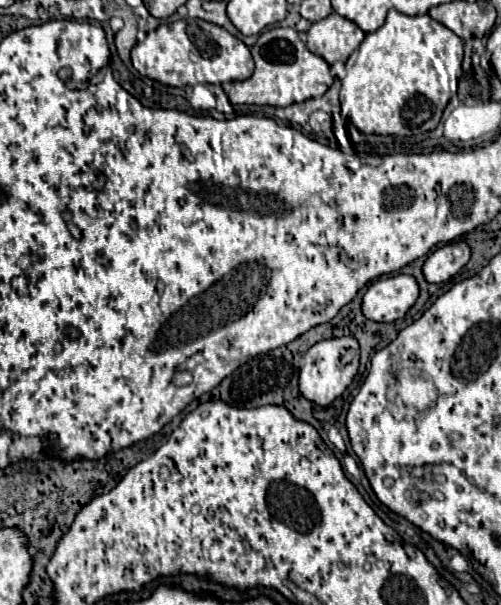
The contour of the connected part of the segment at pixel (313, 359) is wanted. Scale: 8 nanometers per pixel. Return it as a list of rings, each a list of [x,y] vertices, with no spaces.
[[[328,339],[312,345],[304,355],[304,367],[300,369],[300,393],[320,407],[328,407],[344,389],[352,383],[360,363],[360,349],[356,339]]]

